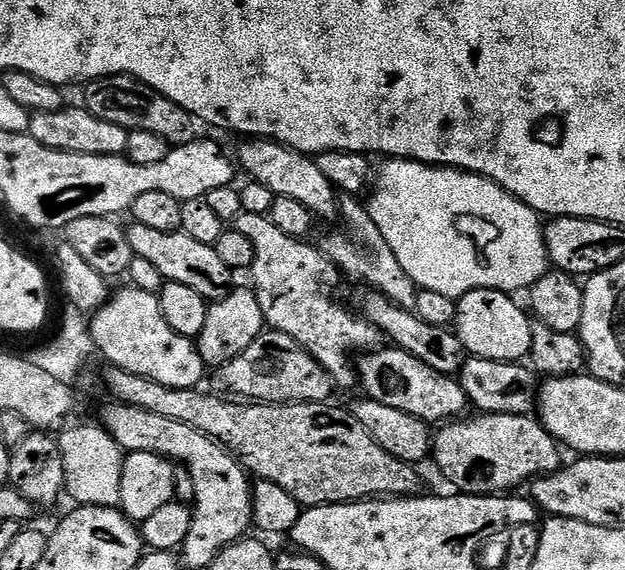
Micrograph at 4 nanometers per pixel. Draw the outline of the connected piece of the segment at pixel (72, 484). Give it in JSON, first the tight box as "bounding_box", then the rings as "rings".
{"bounding_box":[57,427,123,509],"rings":[[[102,427],[70,428],[60,431],[57,436],[59,451],[63,455],[66,495],[71,495],[76,500],[74,503],[79,506],[114,509],[119,503],[123,477],[123,449]]]}

